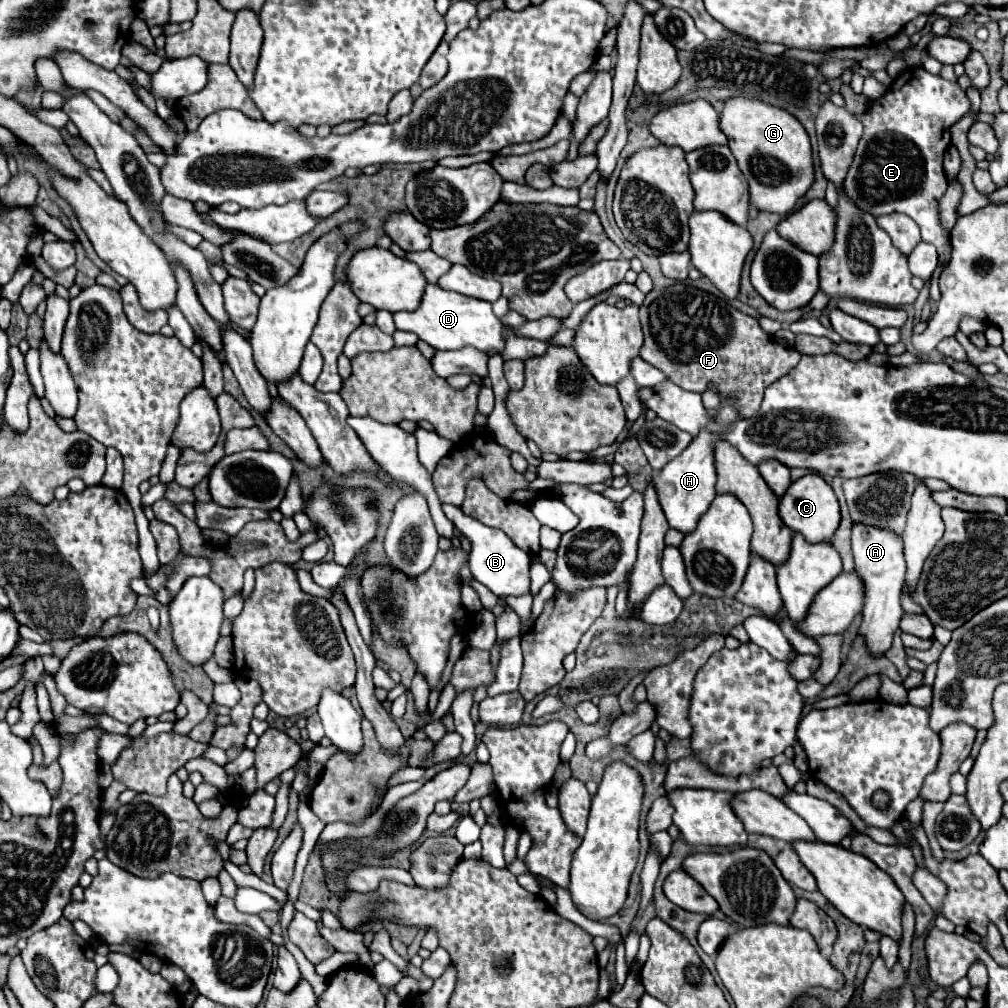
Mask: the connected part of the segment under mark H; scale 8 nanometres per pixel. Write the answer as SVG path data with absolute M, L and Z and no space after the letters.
M702 429L692 443L682 451L680 457L672 459L658 475L654 477L654 485L658 491L660 505L664 509L664 515L668 519L668 525L672 529L678 529L682 533L690 533L696 529L696 523L702 513L706 513L708 505L716 497L716 463L714 463L714 447L718 441L722 441L722 433Z

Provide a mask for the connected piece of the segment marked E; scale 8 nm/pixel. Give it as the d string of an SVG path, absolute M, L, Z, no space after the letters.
M908 67L896 77L892 87L872 103L870 111L858 115L864 123L864 135L842 183L844 197L874 217L894 211L912 217L922 229L922 241L938 249L938 265L942 269L948 265L952 253L950 231L944 229L938 213L938 201L948 187L942 157L950 145L948 127L968 111L970 99L958 83L936 77L924 67Z

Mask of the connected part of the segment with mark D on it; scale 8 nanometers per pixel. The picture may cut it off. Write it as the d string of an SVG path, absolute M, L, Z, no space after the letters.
M430 283L426 287L420 307L412 313L406 313L406 311L394 313L394 323L396 323L396 329L416 333L422 341L426 341L434 349L462 349L462 347L470 345L482 353L488 353L488 351L502 353L504 343L506 343L504 325L494 315L492 303L474 299L474 297L466 297L460 293L444 291L444 289L440 289L440 285L434 285L434 283Z

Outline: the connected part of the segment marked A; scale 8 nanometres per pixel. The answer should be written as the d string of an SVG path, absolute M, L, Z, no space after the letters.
M854 523L852 551L854 551L856 571L862 575L864 585L866 585L866 603L862 611L860 635L866 637L868 649L874 655L880 655L880 653L886 653L886 649L892 645L892 635L898 629L900 617L904 615L902 605L900 605L900 591L906 579L904 541L902 541L902 535L894 533L892 529Z

